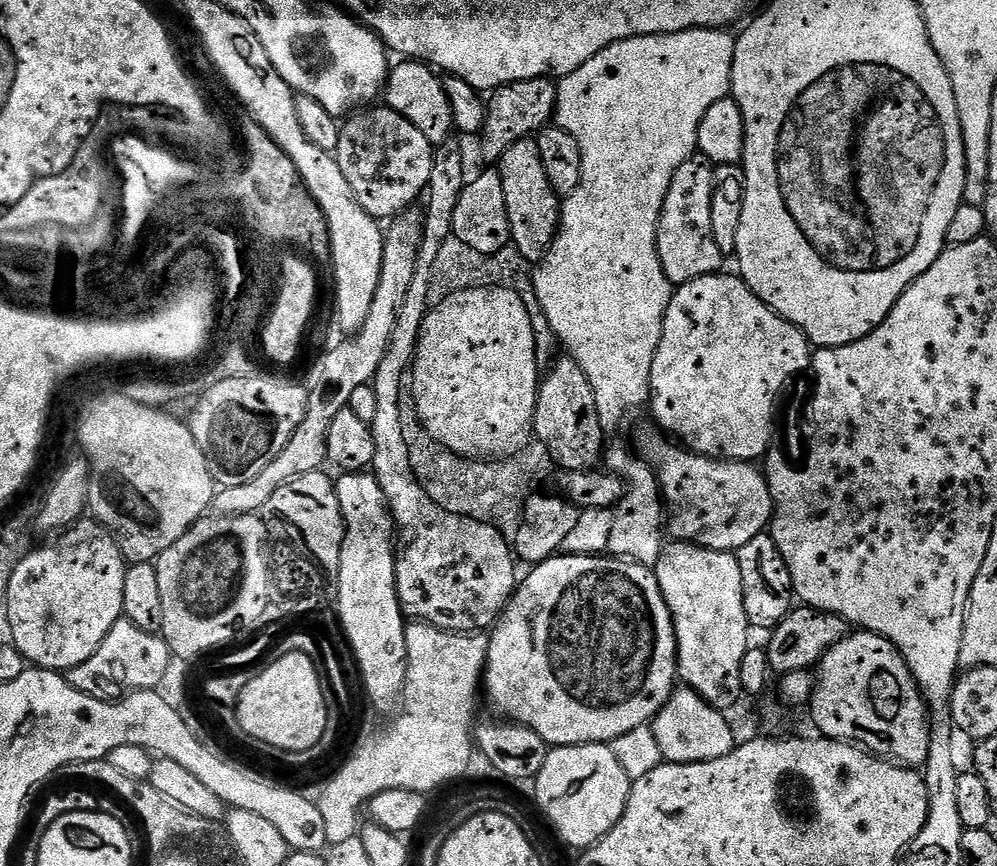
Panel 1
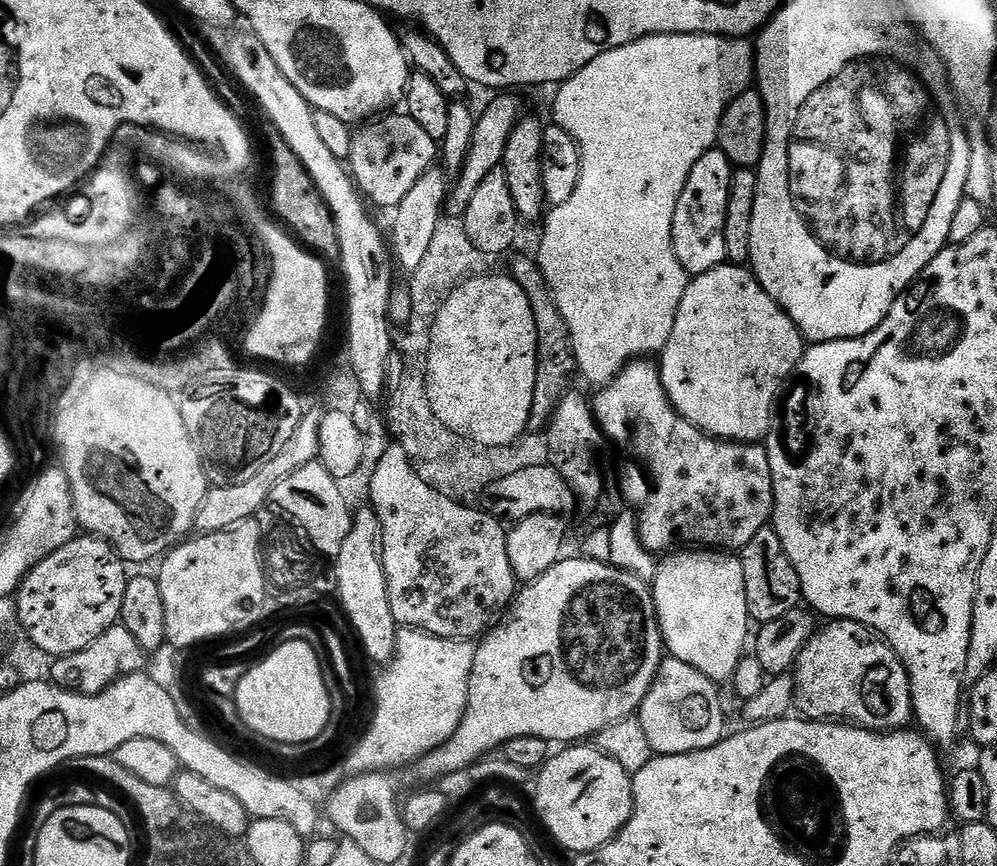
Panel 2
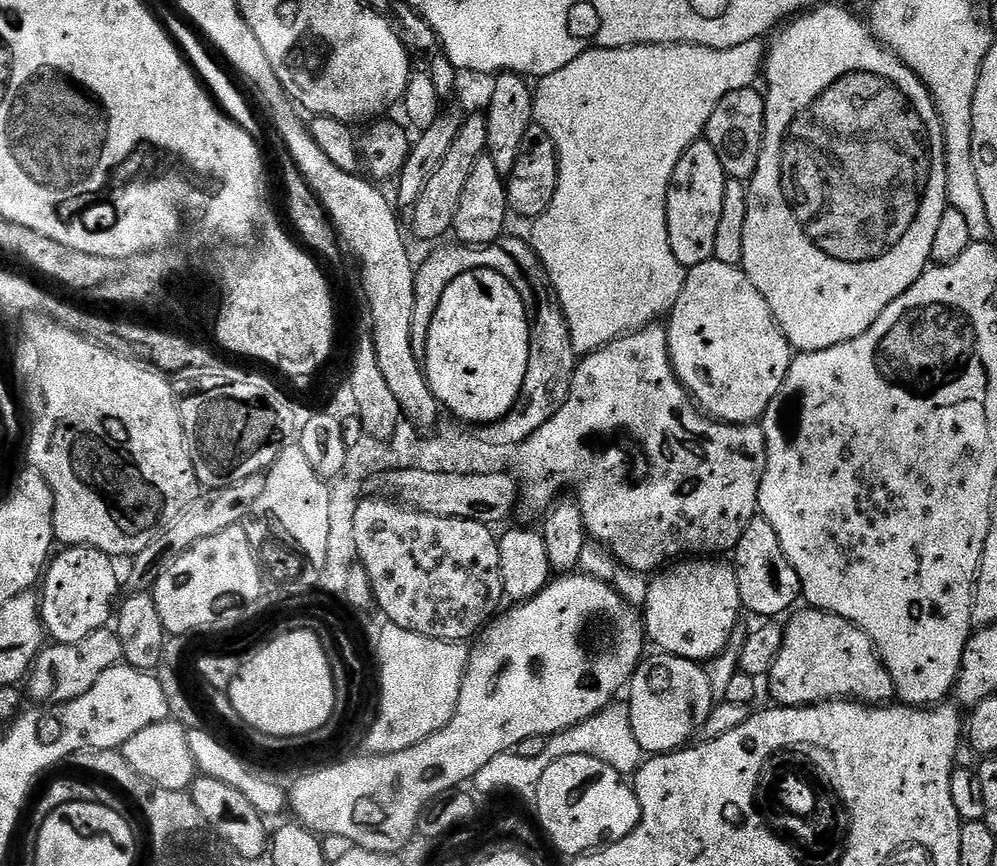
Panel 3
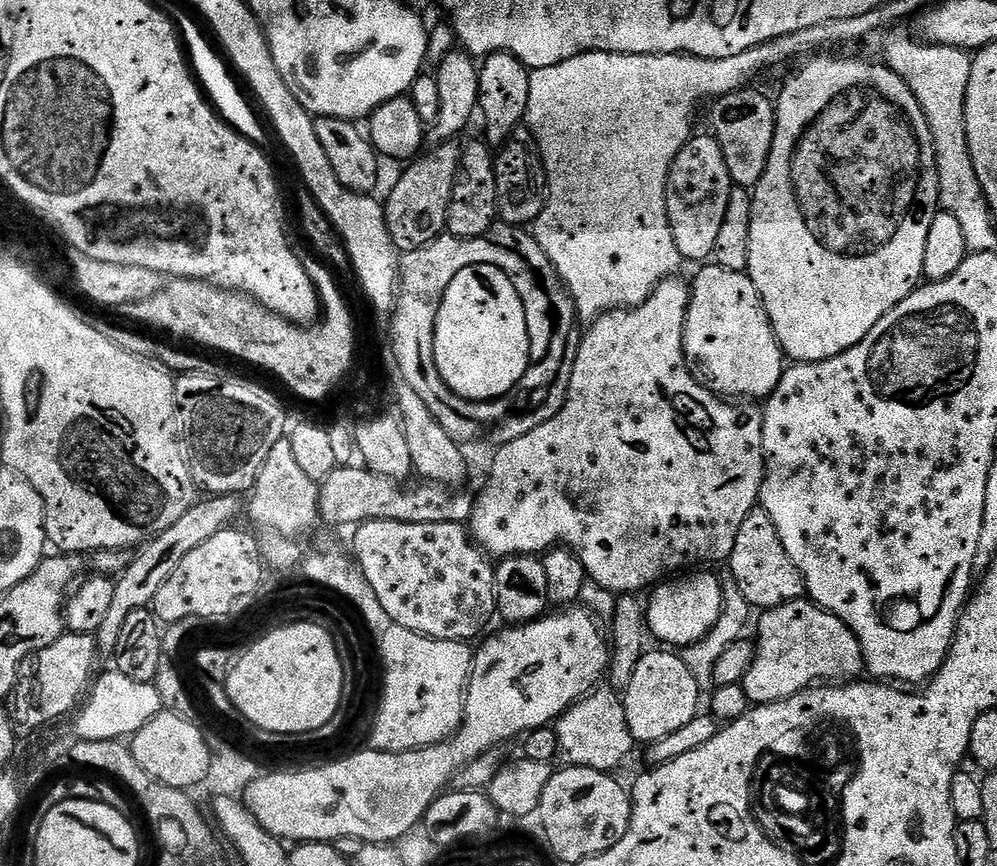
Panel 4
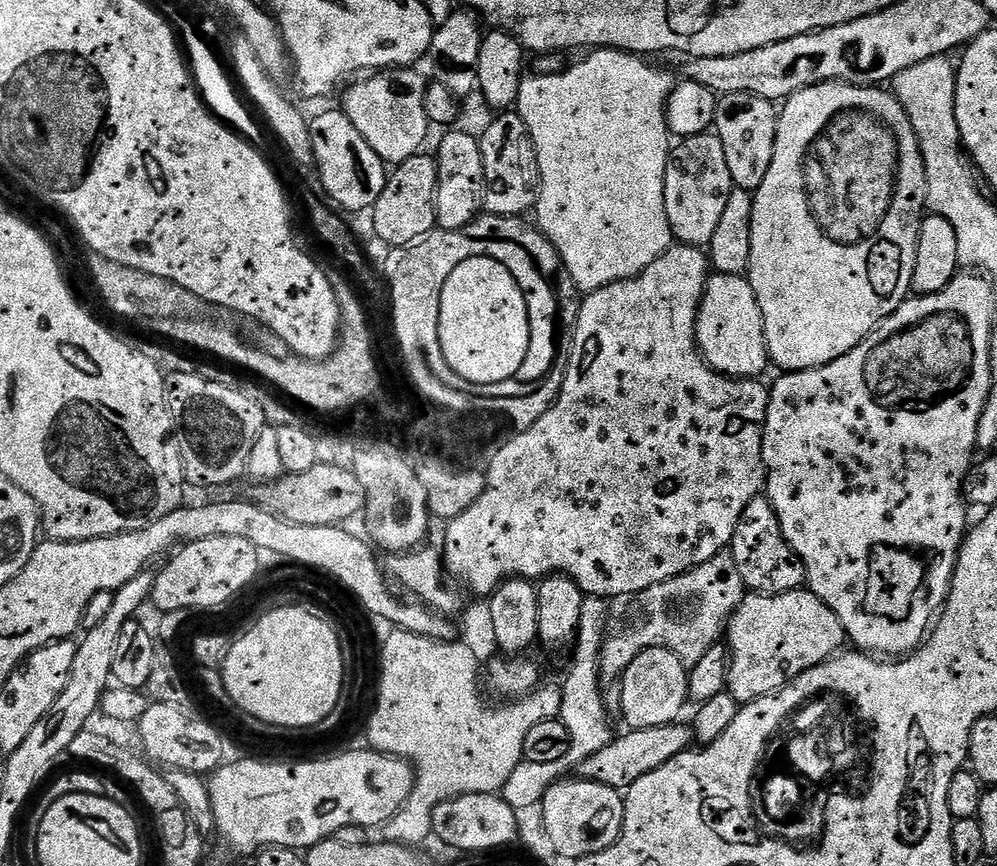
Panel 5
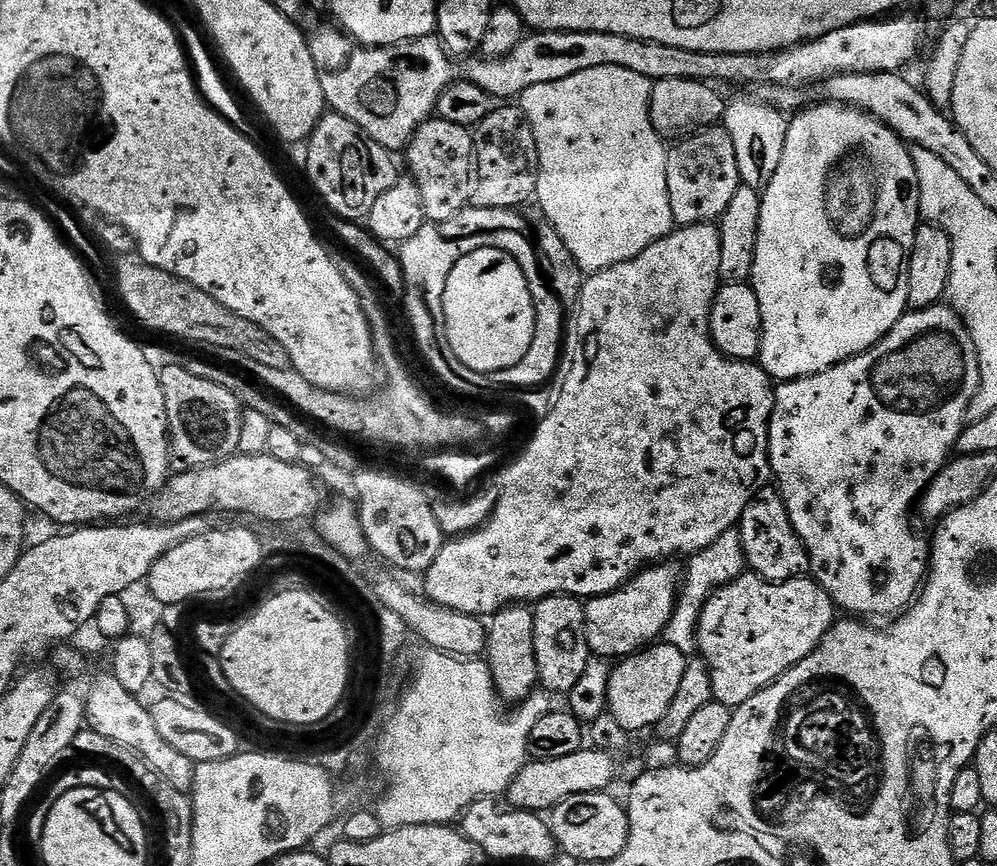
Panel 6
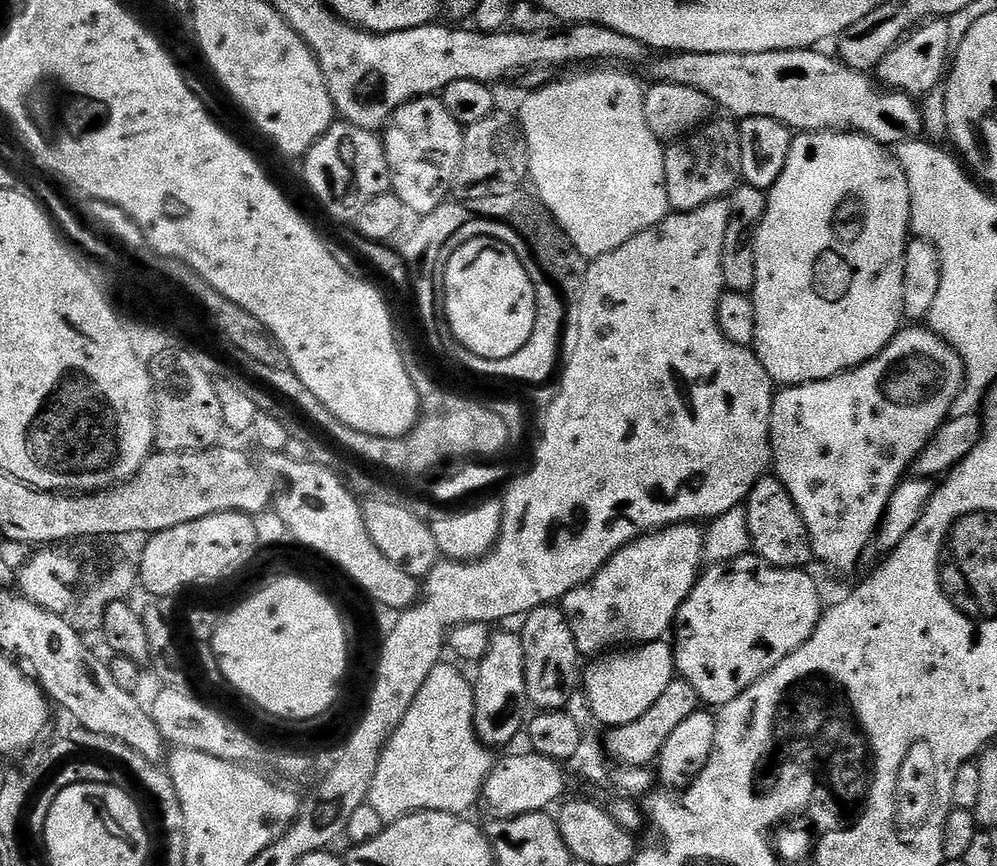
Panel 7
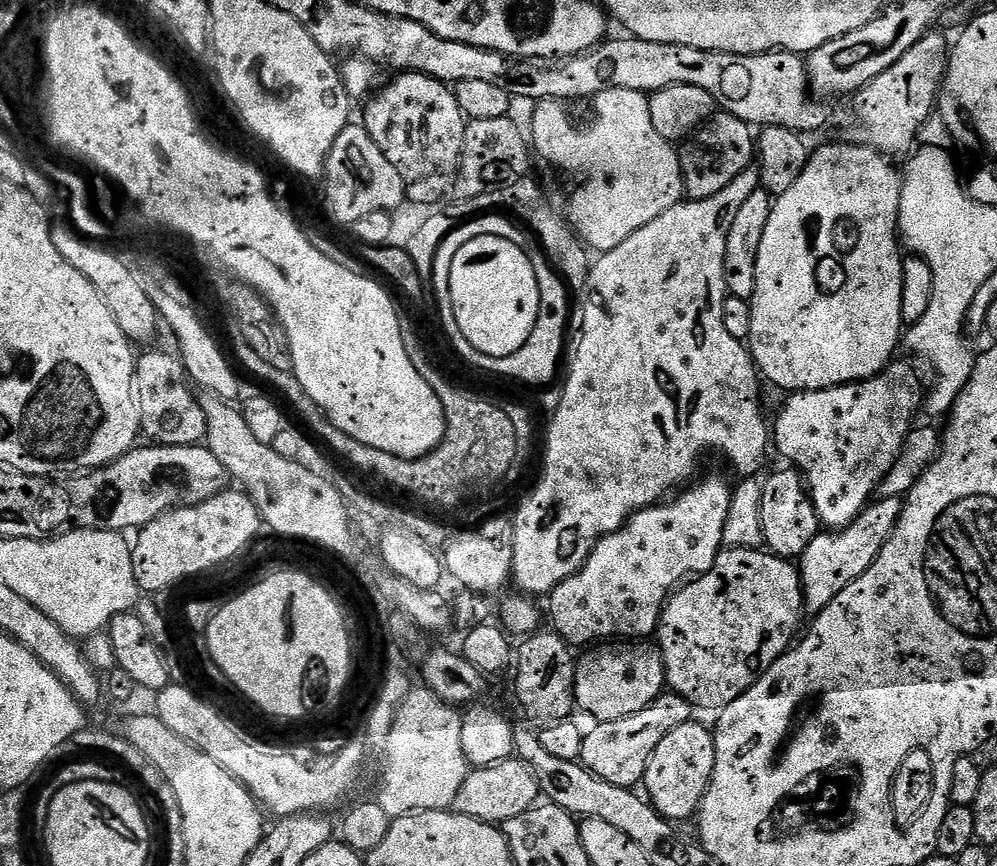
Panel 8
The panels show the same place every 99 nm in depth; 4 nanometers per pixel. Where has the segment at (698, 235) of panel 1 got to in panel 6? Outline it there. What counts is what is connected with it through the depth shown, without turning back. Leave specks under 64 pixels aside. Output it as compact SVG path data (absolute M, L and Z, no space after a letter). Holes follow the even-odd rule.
M722 126L693 132L668 148L666 186L670 194L670 210L677 225L710 224L720 216L734 199L734 190L742 187L738 174L738 158L730 134Z

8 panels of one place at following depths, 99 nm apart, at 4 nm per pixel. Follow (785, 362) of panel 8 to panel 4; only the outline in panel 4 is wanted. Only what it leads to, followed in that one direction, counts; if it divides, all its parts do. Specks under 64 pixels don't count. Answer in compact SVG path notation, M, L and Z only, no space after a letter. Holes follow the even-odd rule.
M816 54L805 59L808 61L785 82L780 97L775 97L774 142L770 158L766 162L766 170L751 193L750 262L747 274L762 298L780 348L789 361L797 364L813 364L842 355L858 342L862 342L862 338L866 338L866 334L874 330L876 323L891 308L898 306L898 302L916 291L924 274L922 258L926 255L926 233L930 231L930 222L934 222L940 208L934 138L922 114L922 106L918 106L918 100L914 98L910 86L906 86L906 82L902 82L902 78L898 78L898 74L894 74L894 70L883 62L867 64L864 60L822 55L824 54Z

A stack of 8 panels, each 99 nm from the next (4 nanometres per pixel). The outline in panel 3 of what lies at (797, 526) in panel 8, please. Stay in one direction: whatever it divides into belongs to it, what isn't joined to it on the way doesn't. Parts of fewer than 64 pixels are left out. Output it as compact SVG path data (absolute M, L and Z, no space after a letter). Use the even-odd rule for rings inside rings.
M757 518L750 522L750 526L746 526L734 553L734 565L740 603L754 615L764 616L760 618L780 618L780 615L783 617L793 607L791 604L796 599L801 599L798 574L794 566L790 566L778 542L778 534L774 534L774 526L770 526L770 522Z

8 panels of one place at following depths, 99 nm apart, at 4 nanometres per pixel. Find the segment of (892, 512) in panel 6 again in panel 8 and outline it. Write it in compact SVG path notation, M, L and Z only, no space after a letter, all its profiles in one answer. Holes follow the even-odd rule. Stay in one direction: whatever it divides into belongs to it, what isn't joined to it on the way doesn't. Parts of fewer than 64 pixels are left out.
M889 363L887 368L880 371L877 376L872 376L868 380L857 380L855 384L839 384L833 388L823 388L822 390L814 390L813 392L794 392L787 397L788 401L780 408L780 413L776 416L776 424L774 420L774 448L785 456L787 463L795 468L801 476L804 477L804 483L808 486L808 497L812 500L814 510L818 514L821 525L828 530L839 530L852 524L854 518L860 516L860 511L868 507L873 499L874 493L878 485L882 482L882 478L886 478L888 471L894 466L894 462L898 458L898 454L902 450L904 440L908 437L909 432L914 427L912 419L916 416L916 411L921 411L922 405L926 400L926 388L920 385L920 376L908 364Z

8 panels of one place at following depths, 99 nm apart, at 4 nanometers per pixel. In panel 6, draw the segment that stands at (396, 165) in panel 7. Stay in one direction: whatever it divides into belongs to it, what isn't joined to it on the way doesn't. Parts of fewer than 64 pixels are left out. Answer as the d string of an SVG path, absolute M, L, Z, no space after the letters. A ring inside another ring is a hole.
M429 118L416 127L406 149L408 155L407 175L418 186L418 194L422 200L425 221L441 226L454 214L458 214L470 204L470 185L474 176L474 153L472 151L472 132L462 126L454 126L454 122L446 122L439 118Z

